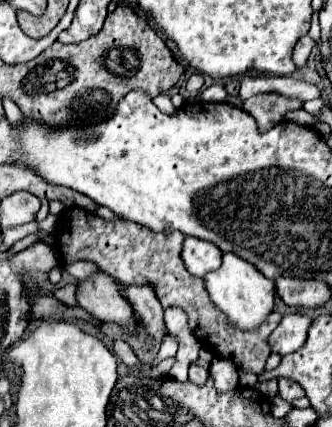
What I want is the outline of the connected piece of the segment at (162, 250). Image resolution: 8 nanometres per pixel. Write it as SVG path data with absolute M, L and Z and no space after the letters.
M80 207L66 211L64 219L60 219L56 231L58 231L60 251L62 251L64 261L72 263L72 257L82 257L86 261L92 261L104 273L112 275L116 281L120 279L120 283L126 287L140 285L140 283L152 283L156 287L156 293L158 293L158 299L162 305L184 307L192 333L196 337L200 337L202 345L208 347L214 357L232 359L232 363L236 367L262 375L266 359L270 355L268 335L280 323L282 315L278 311L272 311L266 317L266 321L260 327L256 327L254 331L234 329L232 323L228 321L228 317L210 301L202 279L190 275L186 271L182 259L176 257L176 255L180 255L180 247L184 241L184 235L180 231L156 233L156 231L152 231L144 225L132 223L132 221L130 221L130 229L128 229L126 221L106 221Z

